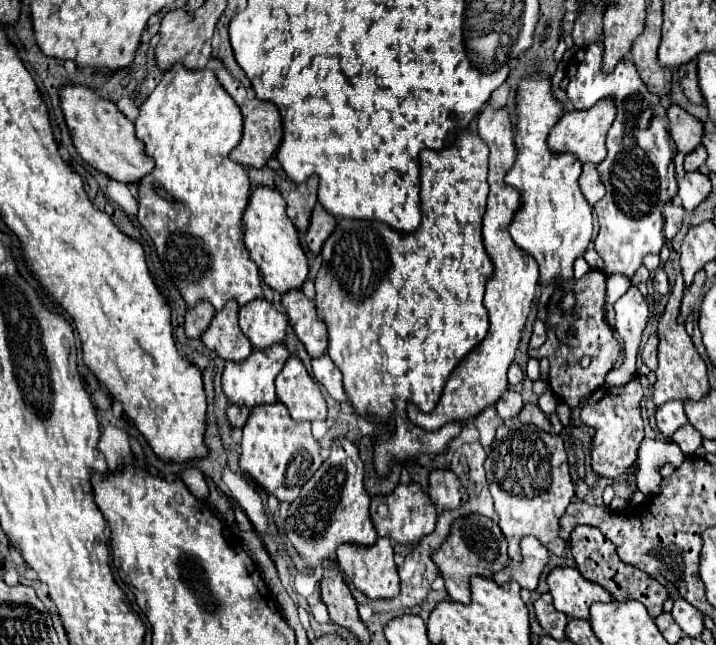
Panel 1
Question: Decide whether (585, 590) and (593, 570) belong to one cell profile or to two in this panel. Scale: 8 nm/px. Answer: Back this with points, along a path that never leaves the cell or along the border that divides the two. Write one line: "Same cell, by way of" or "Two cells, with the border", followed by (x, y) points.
Two cells, with the border (576, 566), (581, 575), (585, 576), (585, 579), (598, 583), (605, 587), (605, 589), (608, 589), (609, 593), (613, 595), (614, 600)

